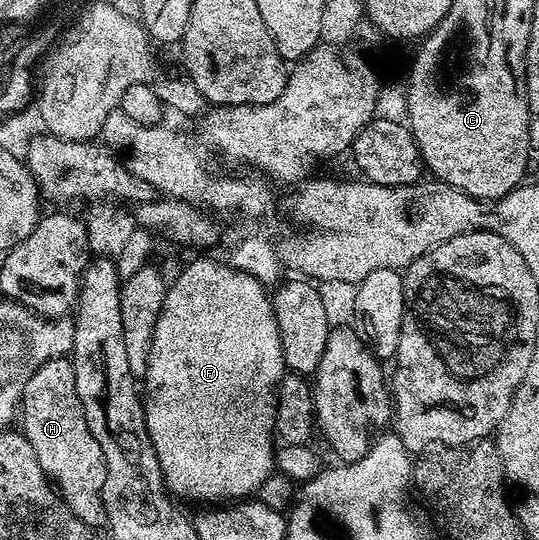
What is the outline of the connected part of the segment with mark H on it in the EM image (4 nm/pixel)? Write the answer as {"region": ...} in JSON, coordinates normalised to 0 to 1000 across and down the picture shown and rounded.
{"region":[[[126,661],[89,669],[56,698],[45,719],[45,730],[37,735],[33,772],[35,778],[45,778],[41,800],[46,813],[54,817],[78,872],[102,900],[121,939],[145,963],[158,967],[169,961],[167,957],[176,950],[180,956],[189,943],[186,919],[193,900],[193,844],[182,820],[167,806],[167,791],[160,783],[154,761],[148,759],[148,741],[141,730],[141,711],[137,709],[137,680]]]}

